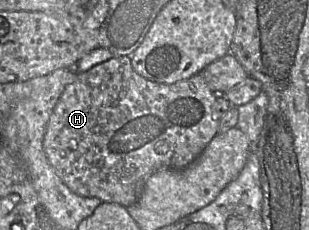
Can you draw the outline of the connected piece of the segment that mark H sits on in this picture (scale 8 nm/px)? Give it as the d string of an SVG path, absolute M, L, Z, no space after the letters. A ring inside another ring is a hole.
M116 56L84 73L78 73L76 80L65 88L50 116L43 139L43 148L54 171L73 193L82 197L95 197L102 202L117 203L129 207L140 198L147 179L153 173L161 169L184 169L202 153L211 139L218 133L219 121L213 117L215 101L216 94L210 90L200 73L173 84L157 83L138 75L132 68L129 56Z

